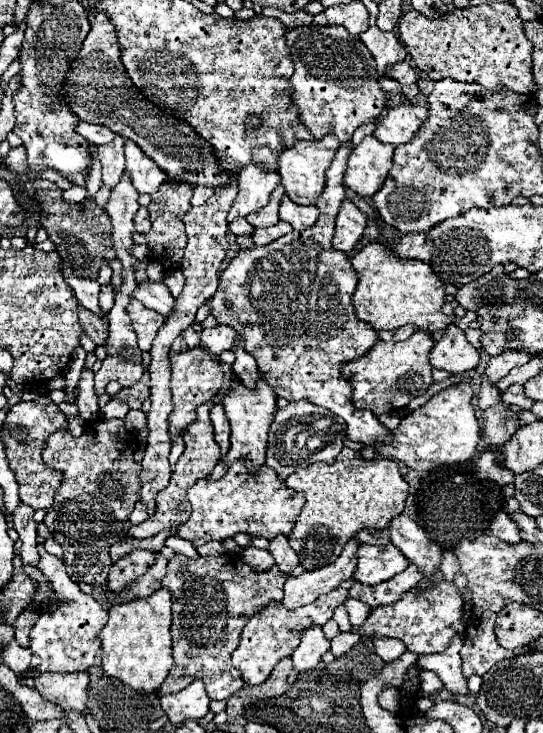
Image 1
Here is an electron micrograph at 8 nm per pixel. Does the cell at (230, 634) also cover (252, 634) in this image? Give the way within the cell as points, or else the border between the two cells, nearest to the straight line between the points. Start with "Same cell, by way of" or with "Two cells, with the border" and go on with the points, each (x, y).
Two cells, with the border (245, 684), (241, 672), (231, 665), (231, 655), (239, 644), (240, 634), (242, 634), (242, 630), (248, 623), (248, 620), (267, 605), (270, 605)

